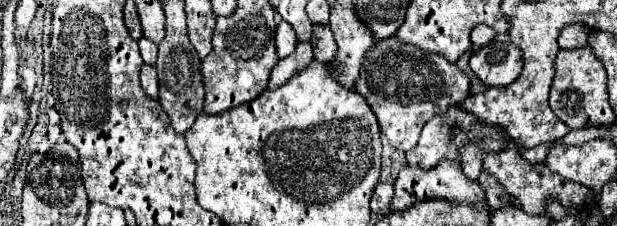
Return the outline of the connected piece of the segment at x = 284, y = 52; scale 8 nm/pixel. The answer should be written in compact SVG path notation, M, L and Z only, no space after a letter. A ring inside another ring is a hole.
M285 20L279 22L275 44L277 44L277 56L279 58L285 58L285 56L289 56L295 50L297 38L295 38L295 30L291 28L289 22L285 22Z

